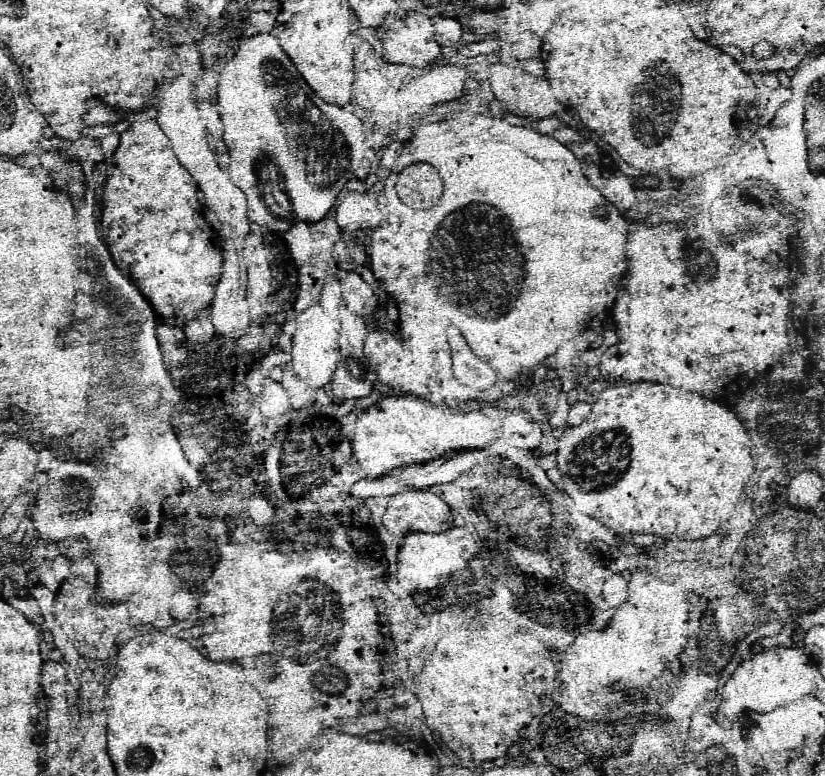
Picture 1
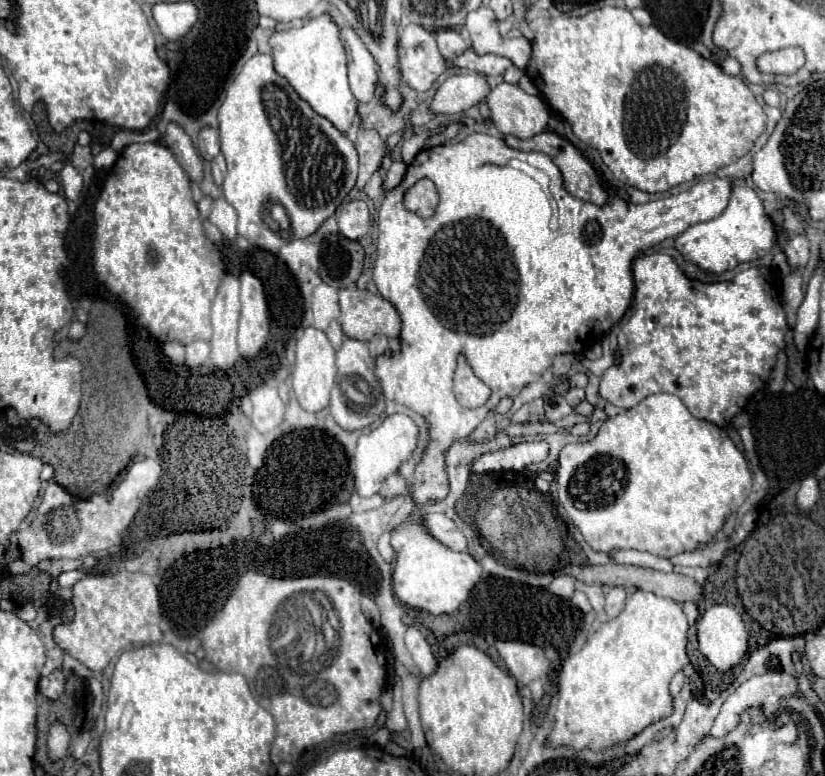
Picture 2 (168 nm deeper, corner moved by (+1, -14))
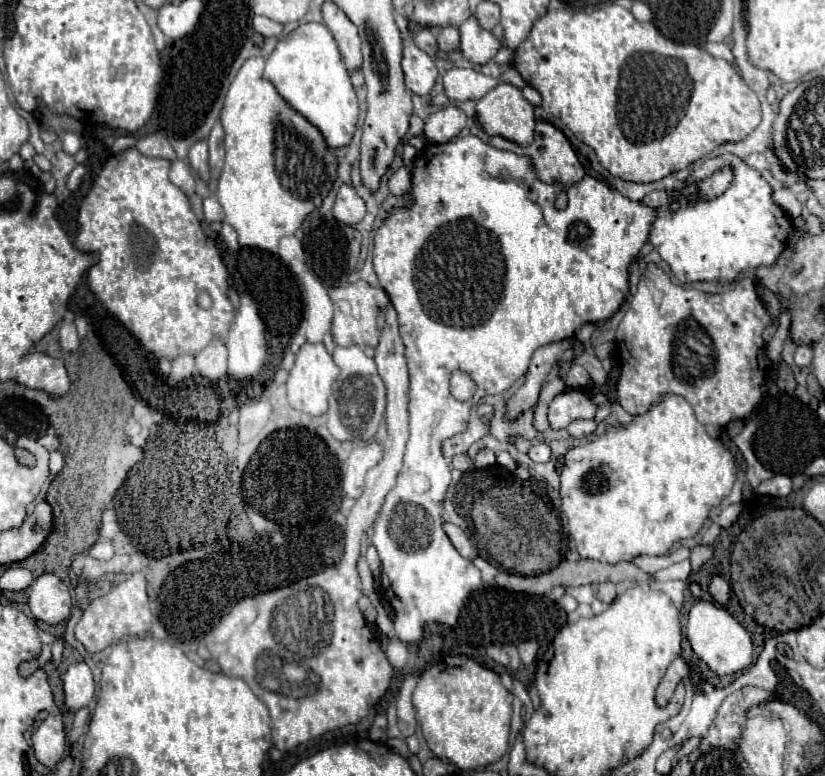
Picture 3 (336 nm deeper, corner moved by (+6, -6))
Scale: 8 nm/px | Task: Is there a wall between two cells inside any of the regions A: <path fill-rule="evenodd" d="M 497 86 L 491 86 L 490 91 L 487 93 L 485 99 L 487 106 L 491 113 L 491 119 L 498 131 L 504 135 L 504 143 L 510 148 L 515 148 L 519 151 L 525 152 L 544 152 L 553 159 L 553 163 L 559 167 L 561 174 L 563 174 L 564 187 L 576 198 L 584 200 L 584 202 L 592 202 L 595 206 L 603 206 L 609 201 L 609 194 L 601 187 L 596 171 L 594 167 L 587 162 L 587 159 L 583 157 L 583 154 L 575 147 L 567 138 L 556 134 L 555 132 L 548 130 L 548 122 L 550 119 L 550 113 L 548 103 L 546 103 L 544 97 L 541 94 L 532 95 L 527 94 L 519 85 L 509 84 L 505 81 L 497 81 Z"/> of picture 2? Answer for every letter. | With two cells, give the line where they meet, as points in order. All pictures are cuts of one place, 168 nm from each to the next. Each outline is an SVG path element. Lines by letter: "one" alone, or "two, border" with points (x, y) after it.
A: two, border (547, 129), (525, 138), (511, 134), (504, 135)

